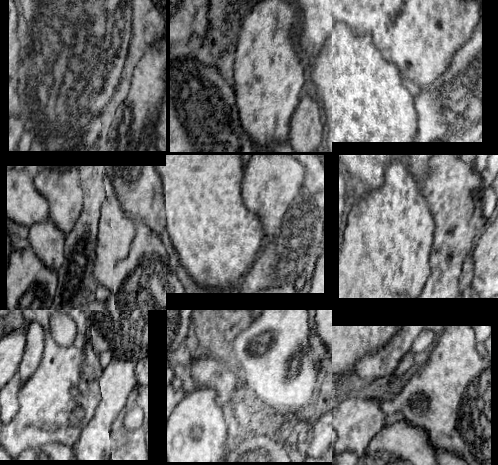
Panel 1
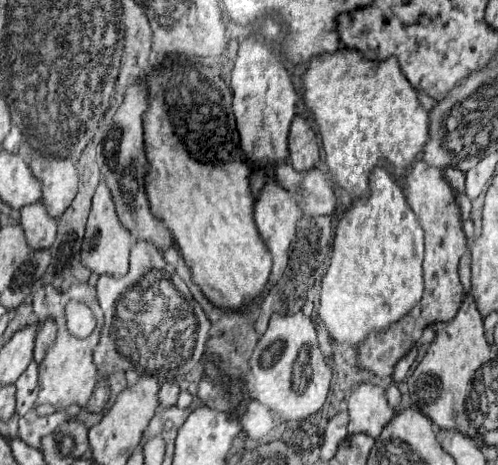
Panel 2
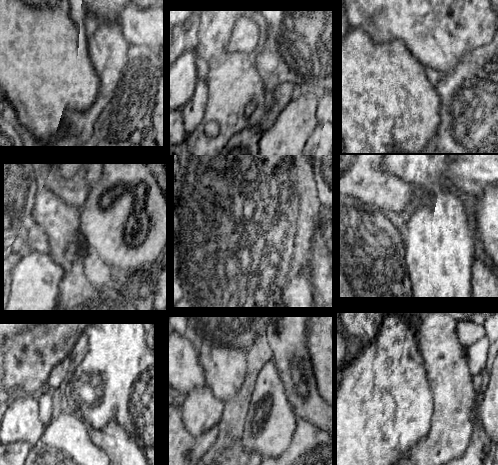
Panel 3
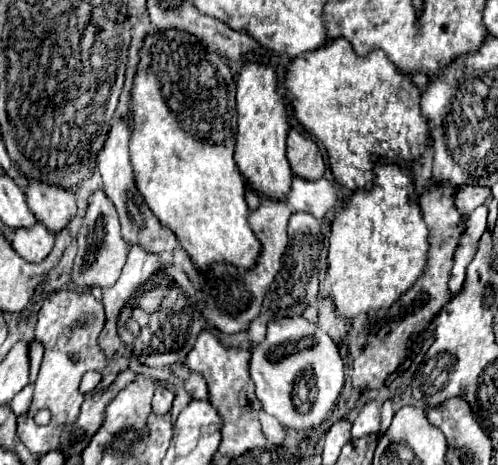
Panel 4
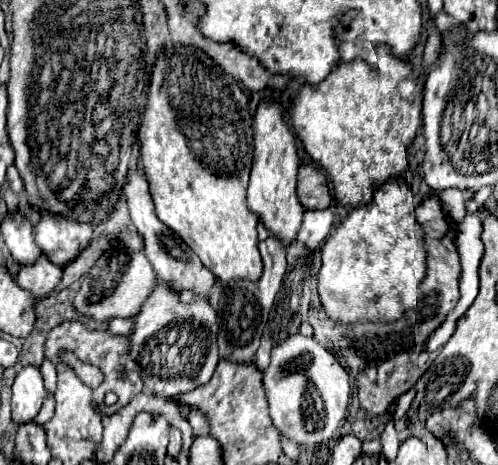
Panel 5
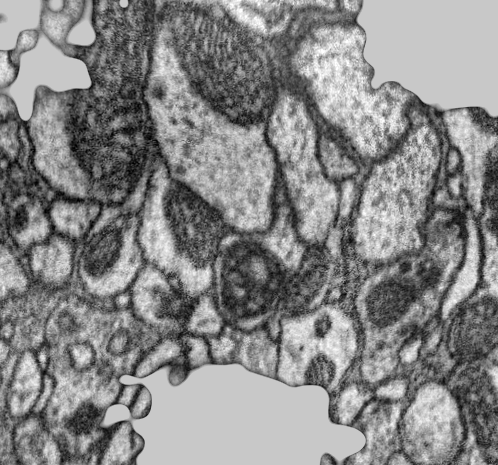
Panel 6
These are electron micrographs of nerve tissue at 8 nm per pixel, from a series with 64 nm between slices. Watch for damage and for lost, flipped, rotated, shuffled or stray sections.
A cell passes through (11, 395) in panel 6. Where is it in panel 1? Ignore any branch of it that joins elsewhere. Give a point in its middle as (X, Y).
(2, 363)

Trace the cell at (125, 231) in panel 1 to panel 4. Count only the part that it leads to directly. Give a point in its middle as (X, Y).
(102, 252)

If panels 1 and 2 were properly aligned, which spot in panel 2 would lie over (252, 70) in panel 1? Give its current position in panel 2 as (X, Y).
(248, 83)

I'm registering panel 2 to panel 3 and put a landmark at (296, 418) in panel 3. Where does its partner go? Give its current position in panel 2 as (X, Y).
(132, 248)

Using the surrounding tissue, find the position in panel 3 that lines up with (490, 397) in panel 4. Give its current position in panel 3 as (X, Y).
(148, 408)

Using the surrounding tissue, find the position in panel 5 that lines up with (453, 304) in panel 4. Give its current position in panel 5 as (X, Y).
(466, 313)

